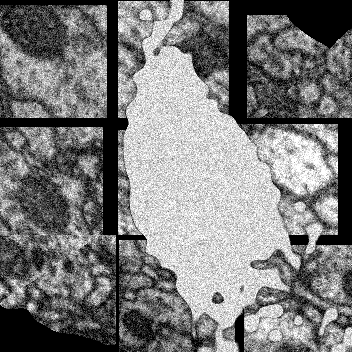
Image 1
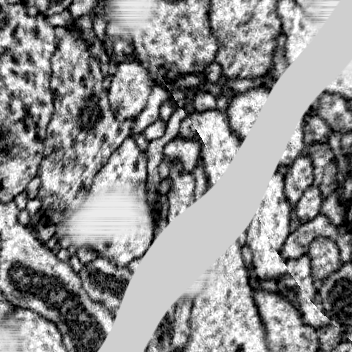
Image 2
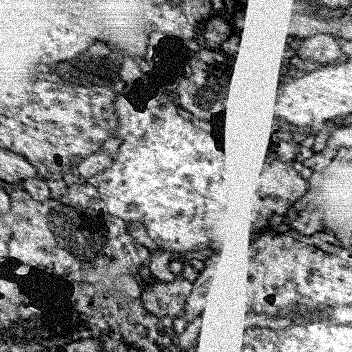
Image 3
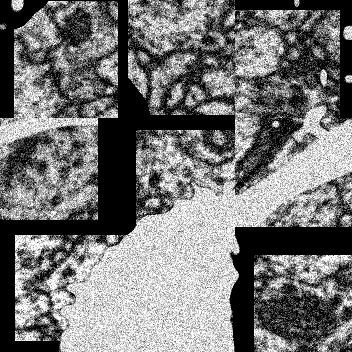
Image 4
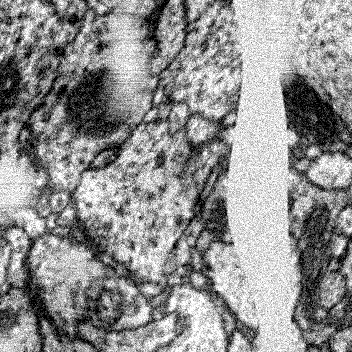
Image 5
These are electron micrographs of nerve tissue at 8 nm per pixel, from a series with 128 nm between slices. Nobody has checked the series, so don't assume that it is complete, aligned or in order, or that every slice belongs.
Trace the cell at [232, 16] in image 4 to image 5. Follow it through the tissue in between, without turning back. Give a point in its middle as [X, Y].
[178, 117]

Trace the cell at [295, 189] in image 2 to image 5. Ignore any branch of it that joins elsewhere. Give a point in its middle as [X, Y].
[349, 220]

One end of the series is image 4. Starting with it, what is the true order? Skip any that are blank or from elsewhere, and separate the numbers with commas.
4, 3, 5, 1, 2

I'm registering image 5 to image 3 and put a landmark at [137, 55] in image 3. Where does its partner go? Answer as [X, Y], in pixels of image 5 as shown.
[330, 148]

